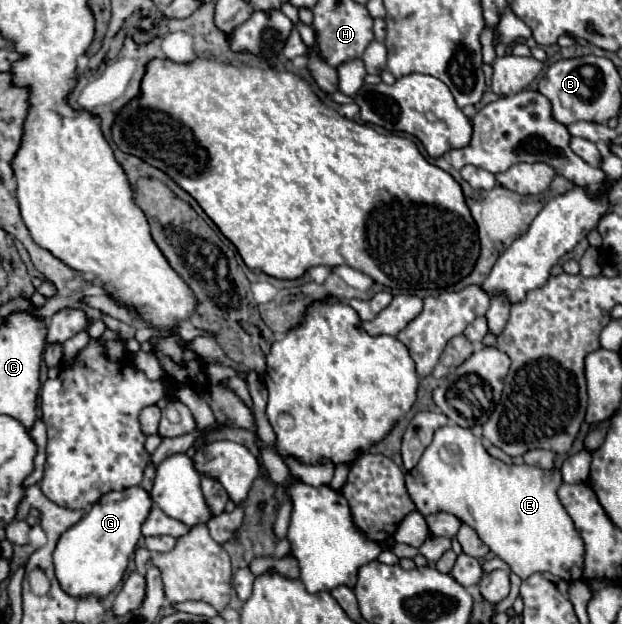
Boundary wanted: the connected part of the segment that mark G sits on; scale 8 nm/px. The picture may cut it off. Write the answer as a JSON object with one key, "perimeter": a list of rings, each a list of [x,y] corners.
{"perimeter":[[[138,486],[104,494],[88,516],[66,530],[58,540],[54,550],[54,572],[60,588],[72,598],[108,596],[124,576],[128,558],[134,554],[140,538],[140,526],[146,520],[146,514],[150,514],[150,508],[150,494]]]}

